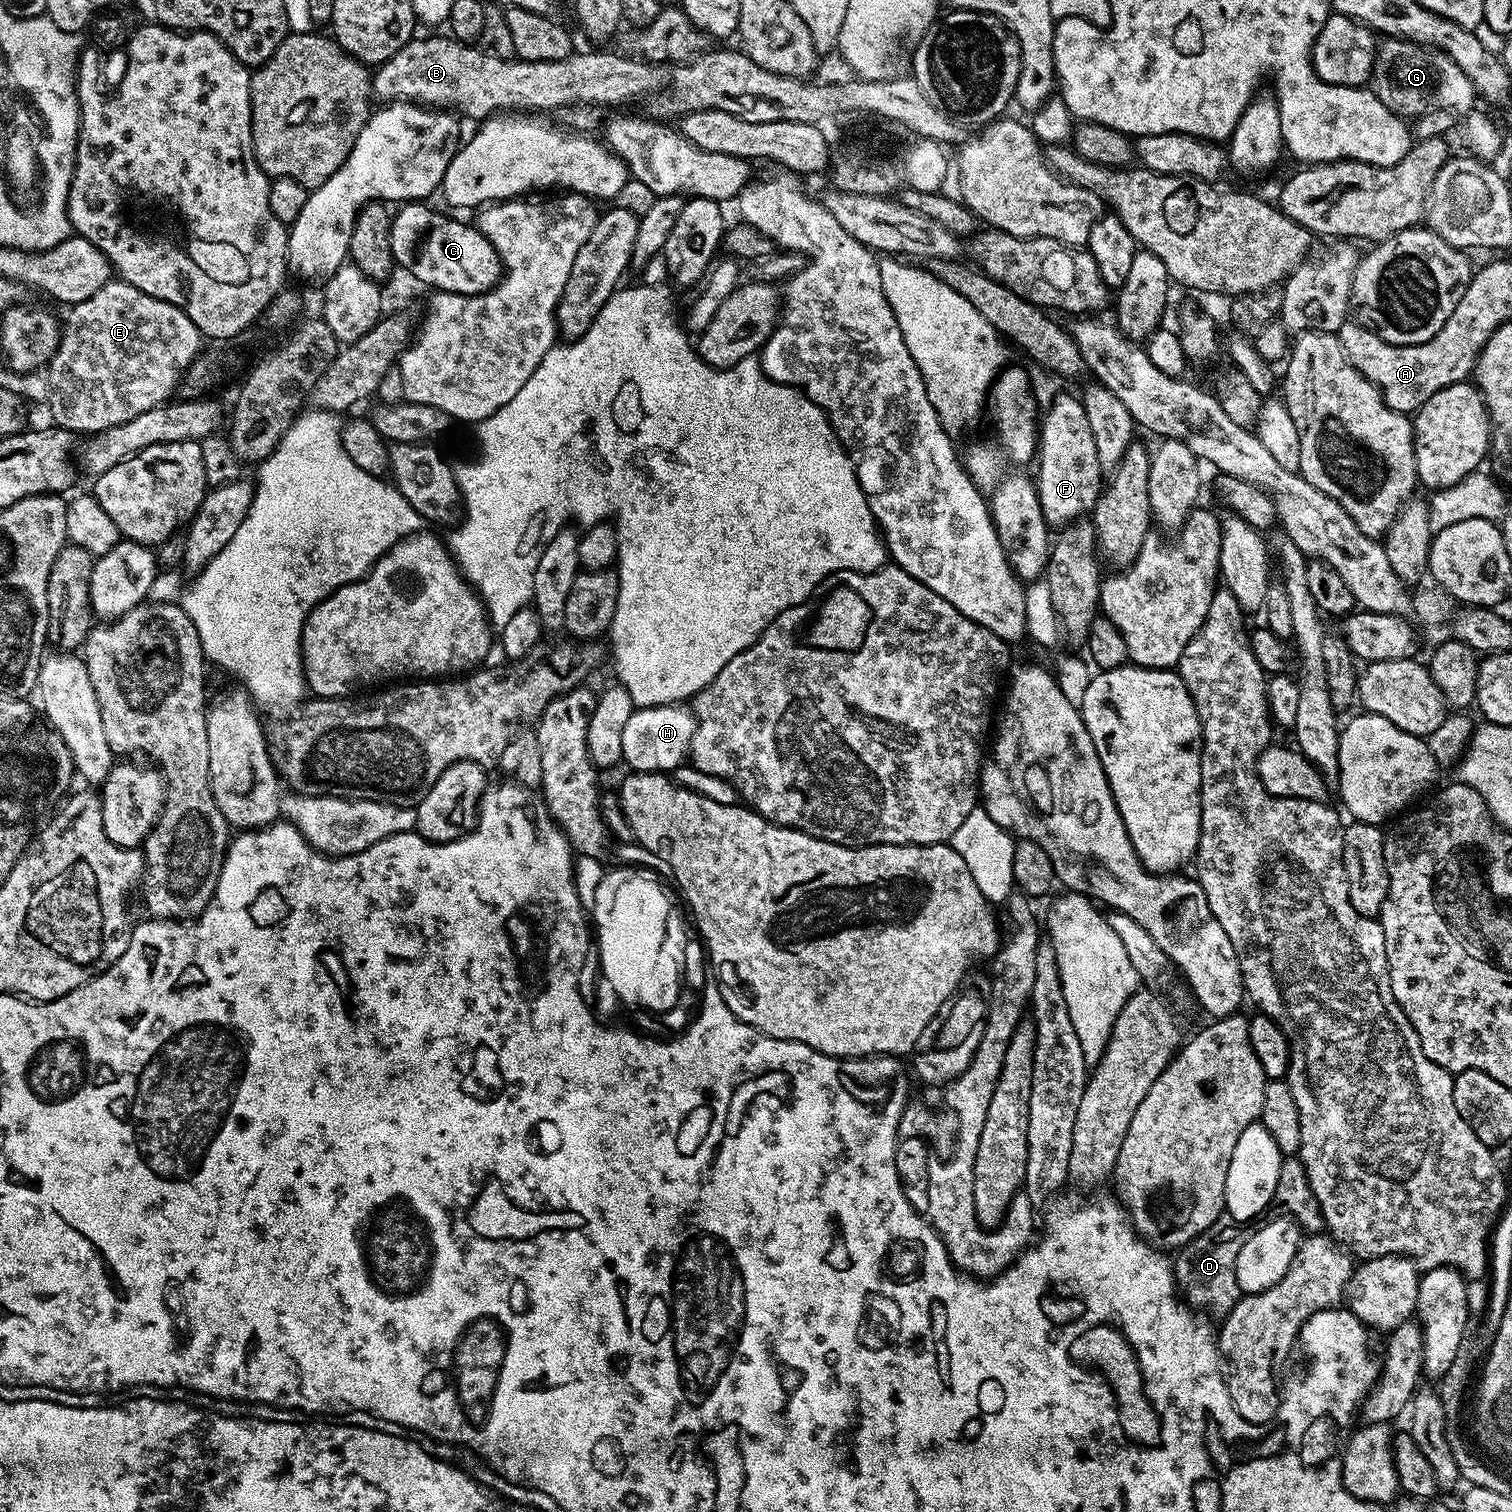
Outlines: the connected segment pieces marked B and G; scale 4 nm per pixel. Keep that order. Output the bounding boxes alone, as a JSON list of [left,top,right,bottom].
[[372,36,666,122],[1370,38,1478,118]]

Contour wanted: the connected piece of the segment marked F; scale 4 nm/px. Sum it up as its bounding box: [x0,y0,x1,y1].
[1035,394,1102,529]

